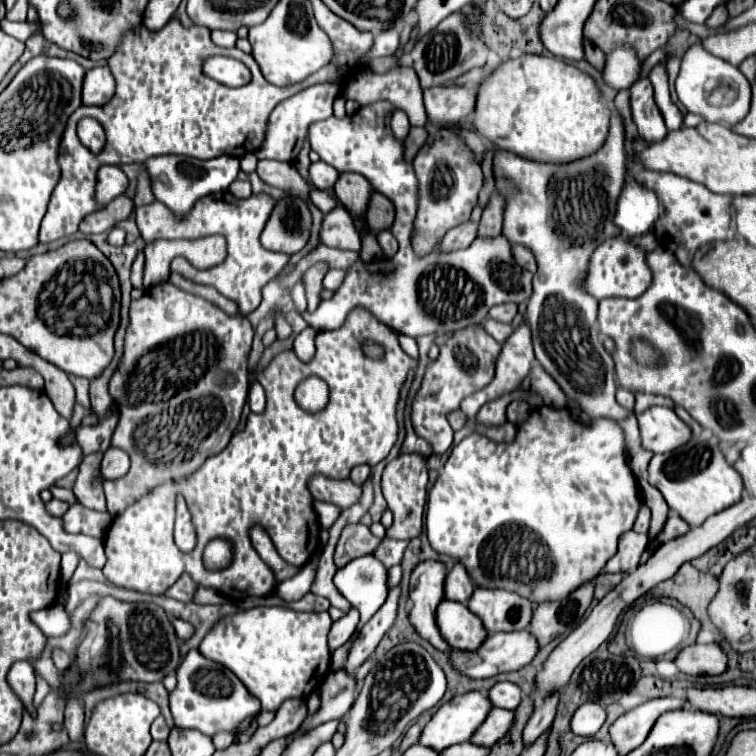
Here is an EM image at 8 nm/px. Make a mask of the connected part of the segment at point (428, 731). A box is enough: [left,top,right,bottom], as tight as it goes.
[420,691,492,751]

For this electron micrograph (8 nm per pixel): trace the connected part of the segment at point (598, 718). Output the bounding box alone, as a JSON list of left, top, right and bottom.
[570,703,606,737]

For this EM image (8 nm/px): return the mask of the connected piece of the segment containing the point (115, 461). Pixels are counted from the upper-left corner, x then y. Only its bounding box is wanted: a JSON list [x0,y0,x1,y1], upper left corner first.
[100,447,130,479]

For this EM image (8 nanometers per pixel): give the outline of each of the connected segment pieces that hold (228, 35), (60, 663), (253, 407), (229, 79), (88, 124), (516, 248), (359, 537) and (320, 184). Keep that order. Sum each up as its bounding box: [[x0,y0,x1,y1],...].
[[212,31,236,47],[52,649,72,669],[248,383,266,413],[204,57,251,87],[78,117,104,153],[512,245,536,273],[334,523,380,568],[308,161,338,189]]

